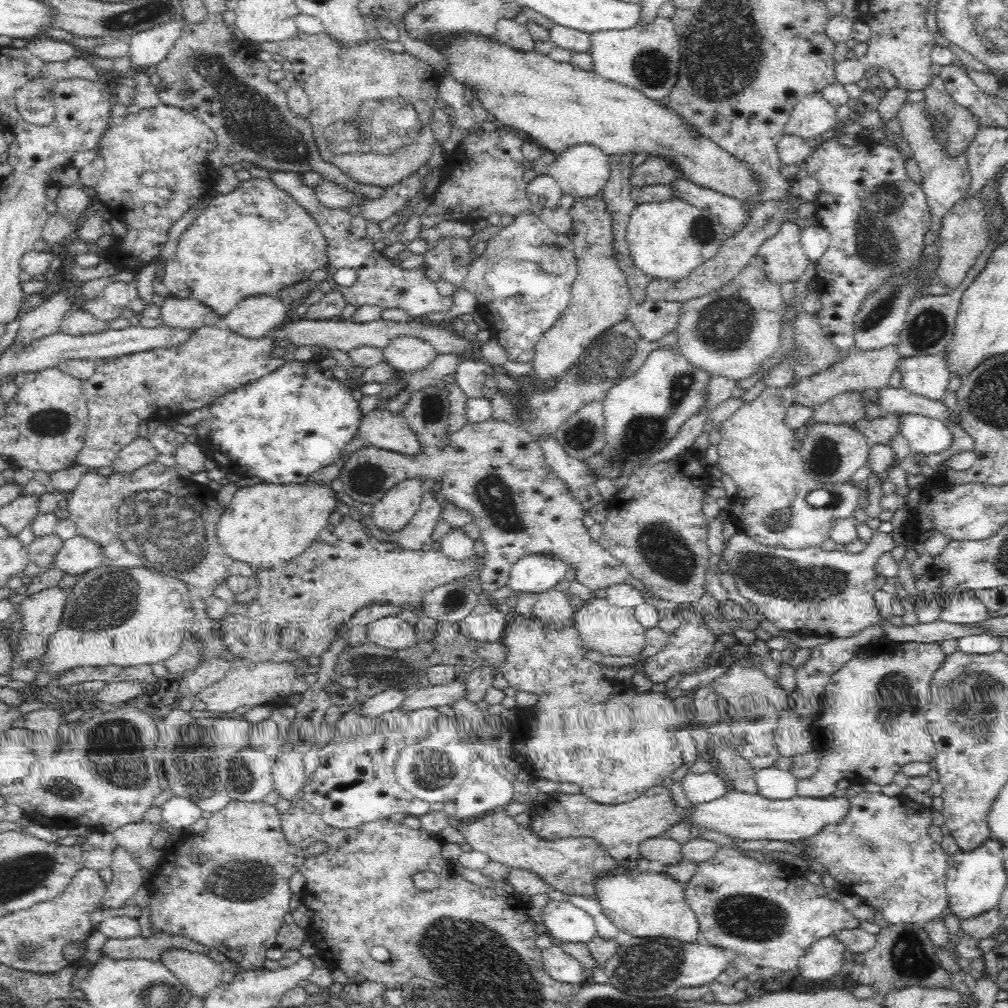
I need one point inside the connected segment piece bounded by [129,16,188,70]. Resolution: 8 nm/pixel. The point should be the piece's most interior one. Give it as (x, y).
(148, 47)

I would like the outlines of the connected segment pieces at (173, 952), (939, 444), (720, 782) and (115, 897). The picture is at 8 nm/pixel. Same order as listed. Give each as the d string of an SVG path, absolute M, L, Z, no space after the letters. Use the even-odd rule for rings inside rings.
M169 948L161 952L159 960L186 985L192 997L204 1000L221 983L224 969L208 955L183 948Z
M920 414L900 415L897 418L897 428L908 440L912 452L923 452L926 456L946 450L952 440L943 421Z
M717 768L702 774L688 772L682 785L690 803L712 802L726 796L729 791L728 780Z
M116 845L111 850L113 881L103 899L103 909L120 908L143 884L141 868L128 849Z

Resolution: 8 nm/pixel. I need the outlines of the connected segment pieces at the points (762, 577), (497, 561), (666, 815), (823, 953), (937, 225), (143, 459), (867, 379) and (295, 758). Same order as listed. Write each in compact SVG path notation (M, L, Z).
M737 530L724 539L721 551L721 575L732 576L734 586L742 598L746 598L757 609L758 614L770 621L779 631L791 632L803 637L850 639L861 635L869 627L880 627L887 643L942 643L945 640L958 640L971 634L984 634L978 627L951 624L942 620L915 626L895 626L890 619L883 618L878 611L874 593L878 588L875 579L874 566L878 564L885 552L890 552L896 543L892 534L874 533L869 543L859 553L850 553L840 547L826 551L822 547L808 547L803 549L787 549L784 547L769 547L756 542L752 537Z
M488 420L486 422L482 422L480 424L466 424L464 428L457 432L454 436L452 436L449 440L449 443L439 449L437 453L428 455L424 453L424 451L417 452L413 455L404 455L402 453L379 449L376 447L368 447L364 446L362 449L356 449L353 452L352 456L346 460L346 464L344 464L344 468L342 468L340 472L340 479L342 481L342 487L340 489L340 495L349 501L350 503L359 503L373 506L378 502L390 488L394 488L396 484L400 484L400 482L404 482L404 480L412 480L415 478L416 480L432 480L434 484L438 484L441 488L440 495L445 496L448 502L454 504L458 508L462 510L466 510L472 514L474 518L475 525L481 530L481 540L484 542L487 553L485 557L485 569L481 572L481 577L478 585L480 585L484 590L489 593L497 591L501 586L504 586L508 583L508 579L510 576L510 570L512 565L523 556L527 554L534 553L554 553L554 555L558 555L558 557L564 559L566 563L568 563L569 568L575 566L576 569L576 580L582 582L584 586L587 586L590 590L600 590L600 588L608 588L614 584L627 584L634 586L643 593L643 597L645 599L645 603L652 604L659 610L660 618L665 618L667 616L675 616L675 612L677 609L681 608L678 604L672 602L666 602L666 600L658 600L652 596L651 592L648 592L645 588L643 588L642 582L638 582L636 578L634 578L630 571L626 568L626 565L623 565L618 559L614 558L609 552L606 552L603 548L598 546L597 541L591 539L588 535L588 531L582 525L582 517L583 512L580 508L580 505L567 493L566 487L564 483L555 477L555 474L551 471L551 468L548 466L548 463L545 461L545 456L541 446L538 442L536 442L527 432L524 432L521 428L510 424L509 422L496 422L492 420Z
M661 785L654 786L643 792L638 798L620 804L598 804L588 800L580 793L560 793L556 792L544 802L537 804L531 810L530 825L538 837L546 840L558 840L562 837L588 837L597 840L610 858L617 862L617 866L629 870L636 869L636 860L639 859L639 844L650 838L663 835L665 829L679 822L679 813L672 801L670 791Z
M836 935L815 940L798 960L800 976L808 980L828 980L841 973L846 950L846 945Z
M921 103L903 104L898 114L898 122L902 127L904 138L908 141L912 151L912 160L920 169L919 186L926 196L926 201L931 215L931 231L935 235L942 232L942 220L950 210L963 200L964 192L971 181L967 157L948 159L942 151L942 147L934 141L934 135L930 133L930 122L923 112Z
M136 437L130 444L120 449L112 464L114 471L132 472L135 468L154 461L159 452L147 437Z
M896 343L871 351L862 351L852 346L848 348L842 362L834 364L832 368L820 372L820 374L802 378L800 382L794 384L796 403L803 404L803 406L817 407L819 404L834 398L834 396L849 391L861 391L867 388L873 388L876 391L880 390L888 386L889 377L892 376L894 370L899 368L902 359L902 355L898 353Z
M288 750L274 764L274 786L280 797L292 800L299 794L299 788L307 781L303 752Z

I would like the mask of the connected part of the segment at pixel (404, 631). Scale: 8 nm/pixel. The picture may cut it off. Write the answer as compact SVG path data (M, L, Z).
M398 617L372 622L367 629L369 643L391 650L412 649L419 644L415 627Z

